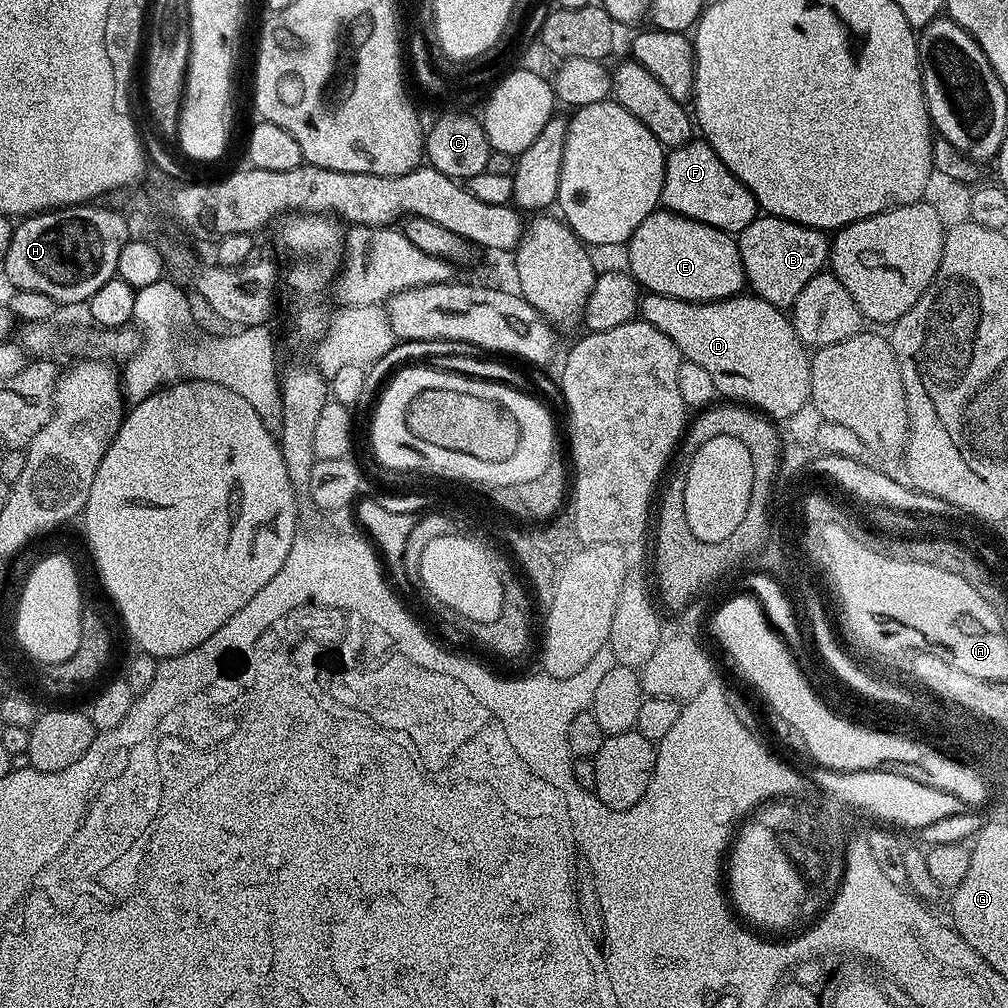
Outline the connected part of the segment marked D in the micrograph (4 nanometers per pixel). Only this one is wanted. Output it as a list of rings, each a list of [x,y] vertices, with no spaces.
[[[648,292],[638,300],[639,319],[662,330],[684,360],[702,366],[714,378],[721,397],[743,402],[769,417],[794,415],[812,395],[809,349],[796,336],[791,319],[753,294],[727,296],[725,300],[679,300]]]

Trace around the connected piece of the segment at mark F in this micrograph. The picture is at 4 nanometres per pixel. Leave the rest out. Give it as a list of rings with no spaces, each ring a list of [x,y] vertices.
[[[693,138],[667,153],[660,204],[669,212],[677,212],[679,216],[709,224],[729,234],[739,234],[758,215],[754,194],[750,194],[747,186],[702,138]]]

